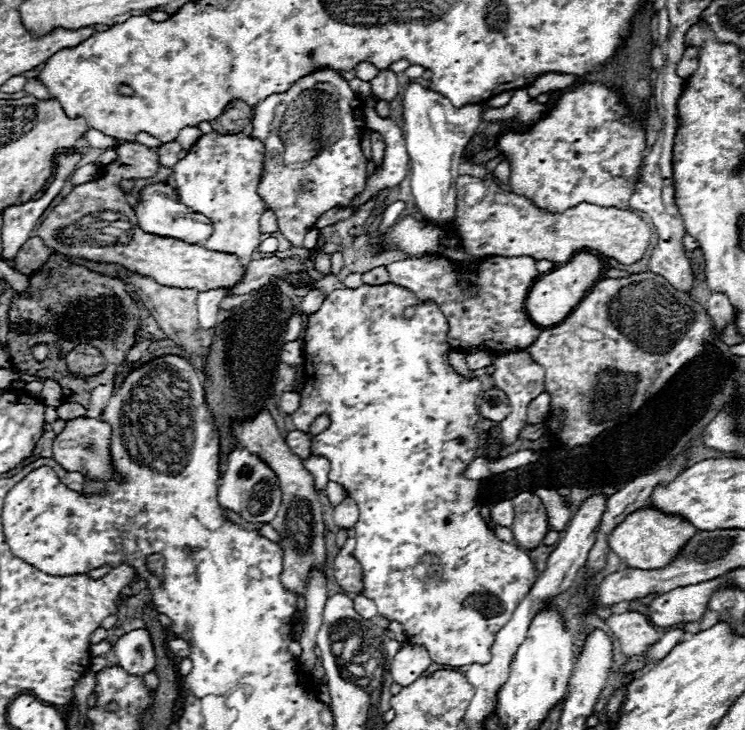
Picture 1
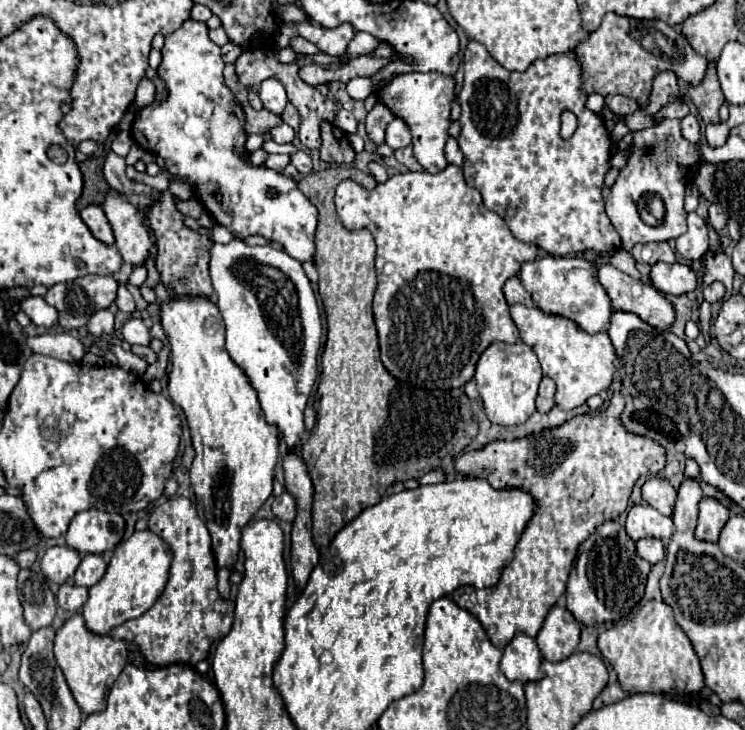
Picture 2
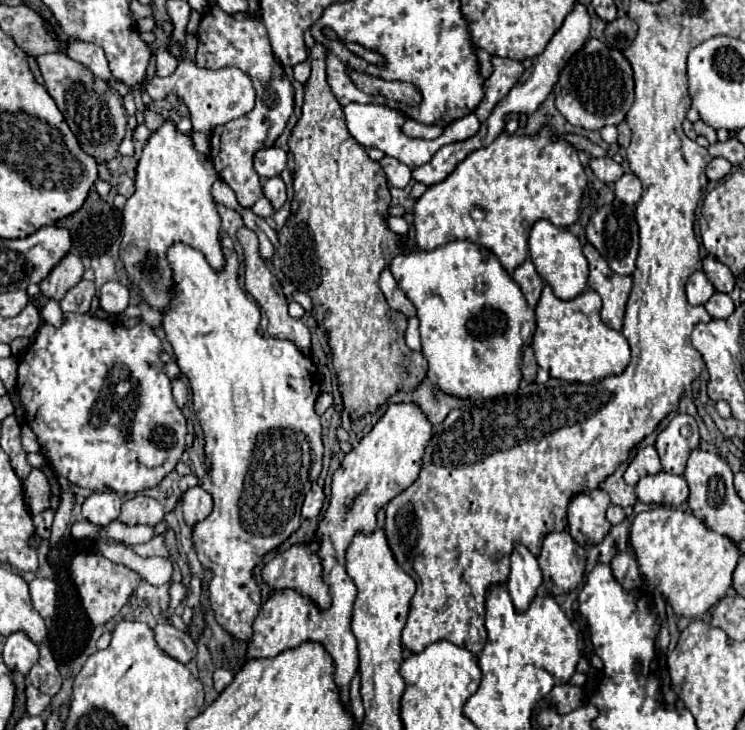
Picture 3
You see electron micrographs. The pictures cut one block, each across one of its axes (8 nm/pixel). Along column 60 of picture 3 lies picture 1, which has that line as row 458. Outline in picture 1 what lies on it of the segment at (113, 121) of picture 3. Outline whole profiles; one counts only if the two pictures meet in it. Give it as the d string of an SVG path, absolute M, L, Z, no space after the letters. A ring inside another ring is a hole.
M74 418L66 422L66 428L62 434L56 436L52 444L52 454L60 466L68 472L80 472L86 478L92 480L116 480L120 482L122 476L114 472L112 466L112 454L110 454L110 438L112 438L112 428L96 418Z

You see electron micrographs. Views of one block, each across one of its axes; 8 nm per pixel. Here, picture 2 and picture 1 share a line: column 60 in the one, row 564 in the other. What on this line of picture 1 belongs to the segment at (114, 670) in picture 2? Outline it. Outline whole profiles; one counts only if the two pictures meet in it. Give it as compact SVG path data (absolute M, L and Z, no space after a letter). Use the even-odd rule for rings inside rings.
M640 508L628 514L620 526L616 526L616 530L608 536L608 544L628 568L654 570L668 566L696 532L698 530L680 516L666 516L652 508Z

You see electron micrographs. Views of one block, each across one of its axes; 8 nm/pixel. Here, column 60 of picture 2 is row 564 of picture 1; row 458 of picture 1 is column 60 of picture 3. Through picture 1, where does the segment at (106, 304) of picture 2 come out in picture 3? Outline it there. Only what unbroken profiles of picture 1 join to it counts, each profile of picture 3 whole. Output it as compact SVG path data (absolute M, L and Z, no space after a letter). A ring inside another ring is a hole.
M68 254L50 274L46 280L40 282L40 290L46 298L60 302L64 298L64 294L76 286L82 280L84 274L84 266L82 260L74 254Z

